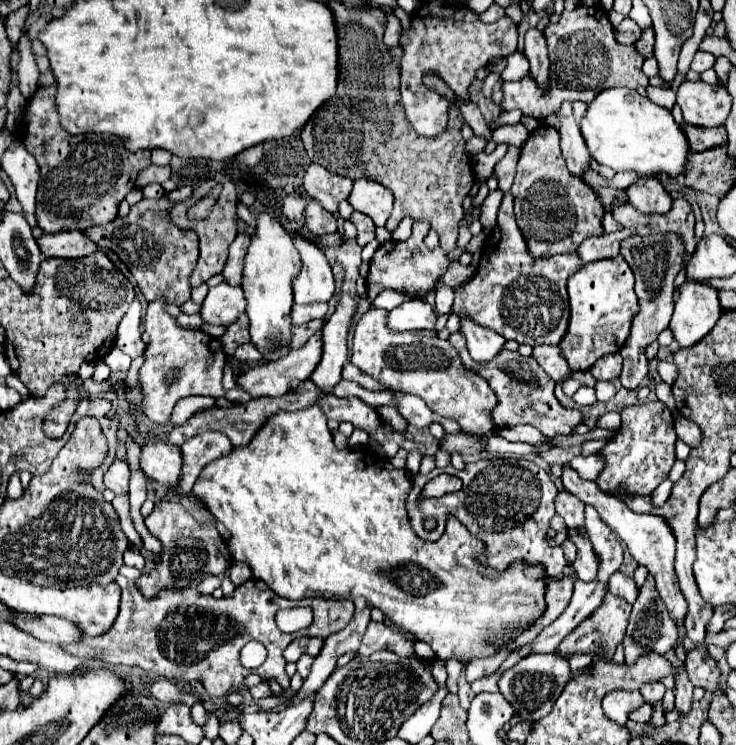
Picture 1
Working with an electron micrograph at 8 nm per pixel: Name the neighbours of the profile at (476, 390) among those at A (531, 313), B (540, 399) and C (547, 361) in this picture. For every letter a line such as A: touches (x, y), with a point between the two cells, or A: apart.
A: apart
B: touches (480, 377)
C: apart

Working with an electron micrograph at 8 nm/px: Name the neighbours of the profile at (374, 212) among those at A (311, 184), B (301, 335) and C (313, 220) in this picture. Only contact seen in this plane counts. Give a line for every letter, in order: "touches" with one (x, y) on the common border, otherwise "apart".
A: touches (350, 190)
B: apart
C: apart

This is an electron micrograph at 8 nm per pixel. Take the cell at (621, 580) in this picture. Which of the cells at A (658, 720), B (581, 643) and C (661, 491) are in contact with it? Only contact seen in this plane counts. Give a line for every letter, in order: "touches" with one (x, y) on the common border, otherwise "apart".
A: apart
B: touches (620, 597)
C: apart

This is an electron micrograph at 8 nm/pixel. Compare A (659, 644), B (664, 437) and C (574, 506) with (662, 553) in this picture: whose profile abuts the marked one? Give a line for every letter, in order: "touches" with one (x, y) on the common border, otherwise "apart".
A: touches (668, 609)
B: touches (604, 491)
C: touches (575, 496)

